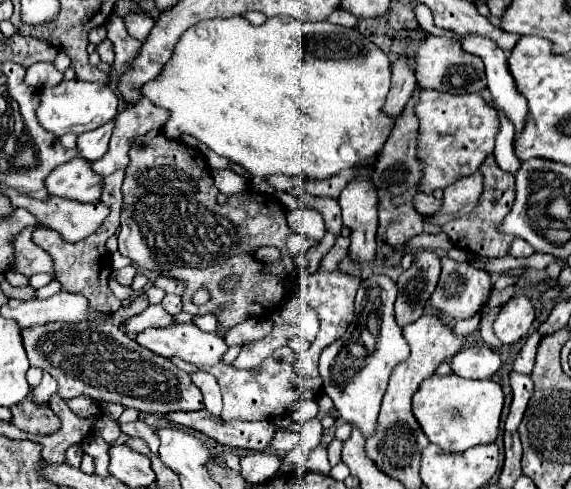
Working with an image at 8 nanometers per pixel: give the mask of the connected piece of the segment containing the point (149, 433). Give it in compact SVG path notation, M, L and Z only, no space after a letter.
M135 420L135 422L127 422L127 424L119 424L121 426L121 432L127 432L127 436L137 436L137 438L143 438L151 452L157 454L157 448L159 448L159 438L155 436L155 430L151 430L143 420Z

